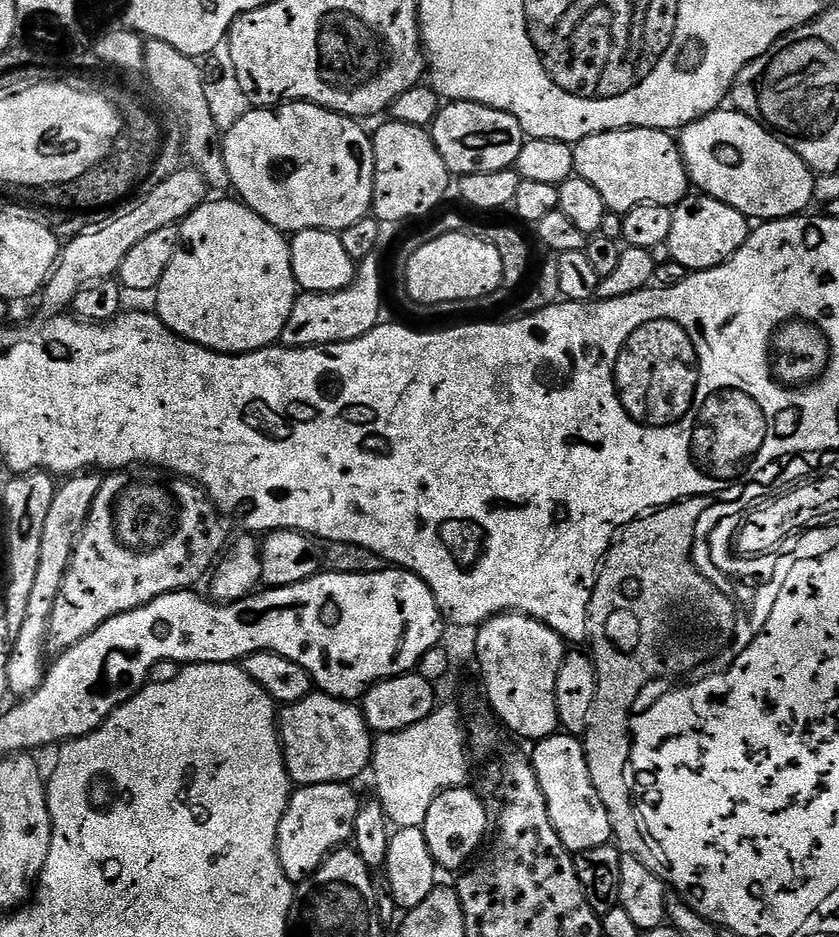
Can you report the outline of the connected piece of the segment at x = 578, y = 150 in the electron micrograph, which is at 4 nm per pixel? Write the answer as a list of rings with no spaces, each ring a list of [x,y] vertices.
[[[631,127],[595,132],[576,141],[572,153],[575,175],[590,182],[590,186],[602,194],[602,202],[610,212],[623,214],[639,204],[675,206],[689,195],[688,168],[677,137],[671,131]]]

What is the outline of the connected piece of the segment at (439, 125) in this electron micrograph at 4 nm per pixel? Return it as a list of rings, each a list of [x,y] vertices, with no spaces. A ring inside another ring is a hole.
[[[465,100],[445,103],[430,131],[438,154],[442,154],[442,162],[446,162],[449,173],[456,178],[512,168],[518,154],[522,154],[526,139],[518,118],[509,112]]]

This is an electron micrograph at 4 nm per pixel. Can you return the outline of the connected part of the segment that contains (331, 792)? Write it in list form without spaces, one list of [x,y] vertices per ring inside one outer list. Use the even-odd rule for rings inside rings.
[[[310,784],[293,791],[278,826],[278,858],[286,878],[293,882],[307,880],[320,869],[333,851],[347,845],[352,838],[358,818],[361,797],[356,797],[355,787],[348,784]]]

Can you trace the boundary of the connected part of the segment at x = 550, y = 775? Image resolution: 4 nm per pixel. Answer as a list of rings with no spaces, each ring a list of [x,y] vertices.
[[[557,734],[539,741],[533,748],[536,749],[530,755],[530,763],[542,786],[550,822],[569,852],[594,850],[594,846],[609,843],[613,839],[612,823],[606,806],[602,806],[602,798],[598,798],[598,790],[594,790],[583,743],[577,737]]]

